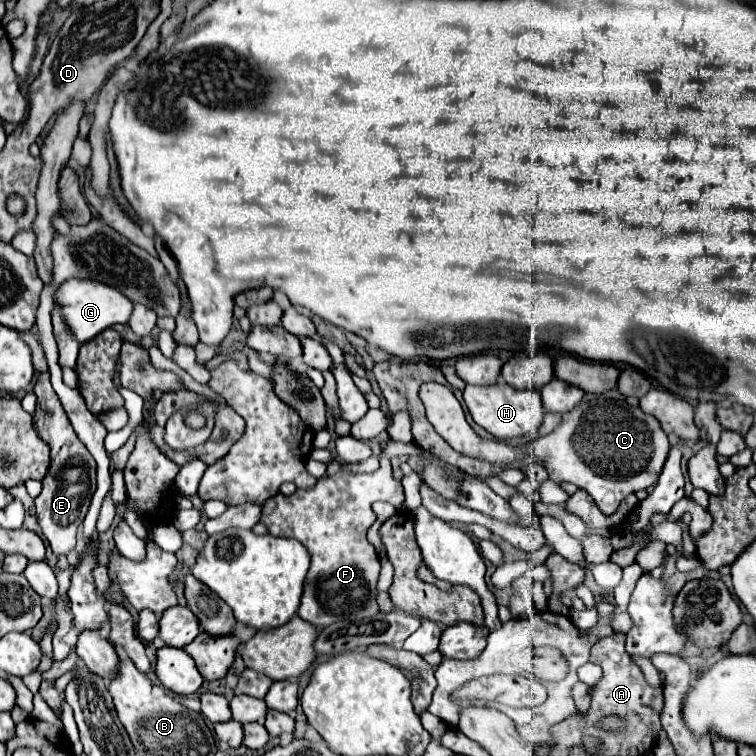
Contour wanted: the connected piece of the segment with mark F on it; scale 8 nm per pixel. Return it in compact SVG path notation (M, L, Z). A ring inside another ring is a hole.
M392 439L382 441L380 469L372 475L354 475L340 471L340 463L328 465L328 475L320 477L310 489L296 489L292 495L274 495L262 505L260 523L266 525L274 537L290 537L300 541L310 557L310 573L304 583L302 603L298 617L314 627L328 627L336 621L354 621L376 615L376 581L380 575L380 559L376 549L368 543L366 531L376 521L372 511L374 501L392 501L398 507L404 505L404 489L400 481L392 477L390 457L384 455L386 445Z

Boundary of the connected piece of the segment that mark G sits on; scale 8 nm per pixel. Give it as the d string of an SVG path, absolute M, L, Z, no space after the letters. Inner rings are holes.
M68 279L62 283L56 291L56 303L60 305L66 327L80 345L112 325L126 325L132 315L132 303L118 289L90 279Z

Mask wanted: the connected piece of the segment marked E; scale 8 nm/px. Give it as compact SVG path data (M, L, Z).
M38 375L34 385L38 407L34 415L36 433L38 437L48 443L50 447L50 469L48 477L42 479L42 493L34 499L36 501L36 517L42 527L44 537L50 541L50 547L56 555L68 555L76 547L76 529L82 523L90 497L96 491L96 461L88 453L86 445L78 439L72 429L72 423L50 385L50 375Z

